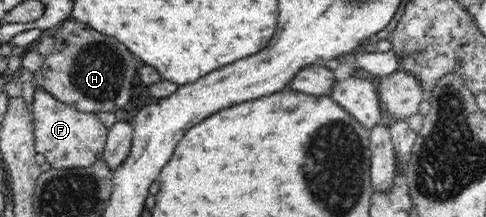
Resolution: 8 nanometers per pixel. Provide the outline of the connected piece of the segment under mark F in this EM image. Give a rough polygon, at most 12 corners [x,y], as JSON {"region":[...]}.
{"region":[[34,89],[34,146],[51,168],[103,158],[108,129]]}

